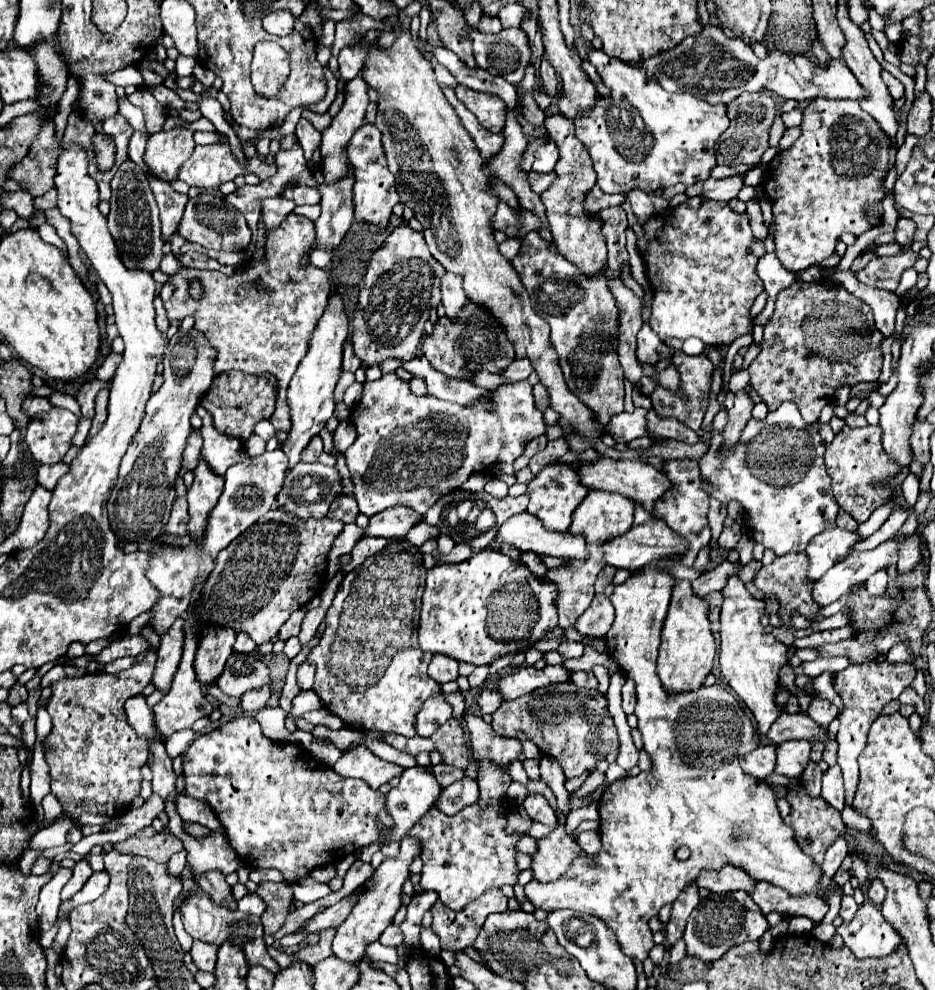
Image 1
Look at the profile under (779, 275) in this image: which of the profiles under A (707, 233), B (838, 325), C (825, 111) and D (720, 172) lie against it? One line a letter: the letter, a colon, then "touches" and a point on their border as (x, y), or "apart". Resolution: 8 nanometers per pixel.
A: touches (757, 272)
B: touches (786, 287)
C: touches (783, 264)
D: apart

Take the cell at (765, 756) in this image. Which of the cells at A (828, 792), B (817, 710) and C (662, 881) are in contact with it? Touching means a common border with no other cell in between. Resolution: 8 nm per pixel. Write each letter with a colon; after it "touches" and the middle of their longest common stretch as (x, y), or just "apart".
A: apart
B: apart
C: touches (744, 771)

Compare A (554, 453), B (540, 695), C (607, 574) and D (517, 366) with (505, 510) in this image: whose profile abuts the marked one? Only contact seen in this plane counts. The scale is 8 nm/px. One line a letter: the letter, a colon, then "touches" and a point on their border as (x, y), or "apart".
A: apart
B: apart
C: apart
D: apart

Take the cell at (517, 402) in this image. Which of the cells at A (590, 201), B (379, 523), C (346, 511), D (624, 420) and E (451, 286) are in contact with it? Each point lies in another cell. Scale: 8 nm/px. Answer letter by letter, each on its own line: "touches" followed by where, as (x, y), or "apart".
A: apart
B: touches (397, 505)
C: touches (356, 503)
D: apart
E: apart

